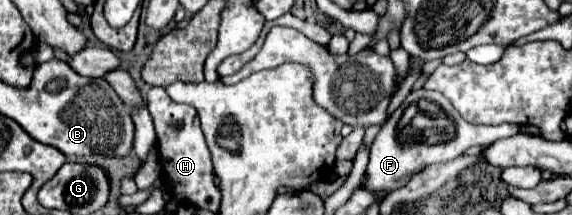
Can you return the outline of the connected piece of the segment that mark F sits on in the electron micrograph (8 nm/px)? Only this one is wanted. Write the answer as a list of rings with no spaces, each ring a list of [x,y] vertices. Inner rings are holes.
[[[415,90],[411,92],[409,96],[402,102],[402,104],[389,116],[389,120],[381,126],[379,134],[375,136],[375,142],[369,150],[369,166],[367,166],[367,184],[365,188],[367,190],[395,190],[395,188],[401,188],[405,186],[405,182],[421,172],[425,166],[429,164],[437,164],[437,162],[447,162],[447,160],[453,160],[457,156],[461,156],[467,148],[471,146],[485,146],[485,144],[493,144],[495,140],[499,138],[509,138],[519,132],[519,126],[515,124],[500,124],[496,126],[475,126],[475,124],[469,124],[467,120],[461,118],[461,114],[451,106],[451,102],[439,94],[439,92],[433,92],[433,90]],[[419,98],[427,98],[427,100],[433,100],[433,102],[441,102],[441,108],[445,110],[445,114],[449,118],[453,118],[455,126],[457,126],[457,136],[453,140],[447,140],[447,142],[439,142],[439,144],[427,144],[427,142],[415,142],[415,144],[401,144],[399,138],[397,138],[397,122],[401,118],[401,114],[406,107],[411,103],[416,103]]]

